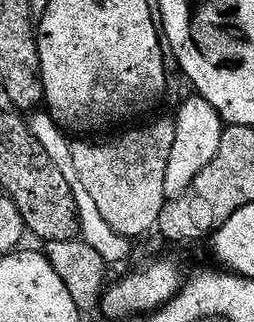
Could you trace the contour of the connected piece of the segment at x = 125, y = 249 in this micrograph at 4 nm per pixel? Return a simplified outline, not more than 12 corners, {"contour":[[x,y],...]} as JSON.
{"contour":[[44,109],[27,122],[74,195],[79,238],[105,265],[126,262],[133,240],[102,221],[78,181],[72,143]]}

